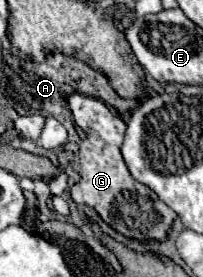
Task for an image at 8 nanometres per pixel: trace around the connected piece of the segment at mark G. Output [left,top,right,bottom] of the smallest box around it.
[69,93,177,241]

